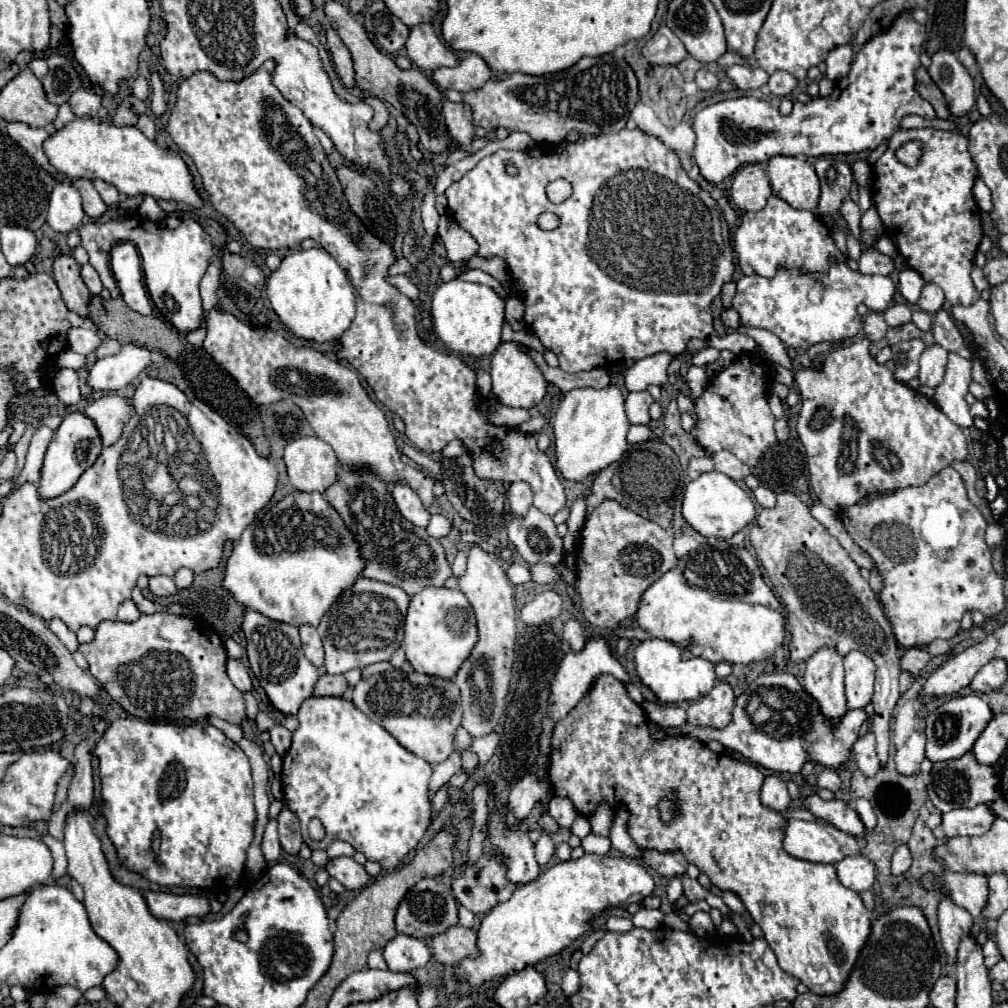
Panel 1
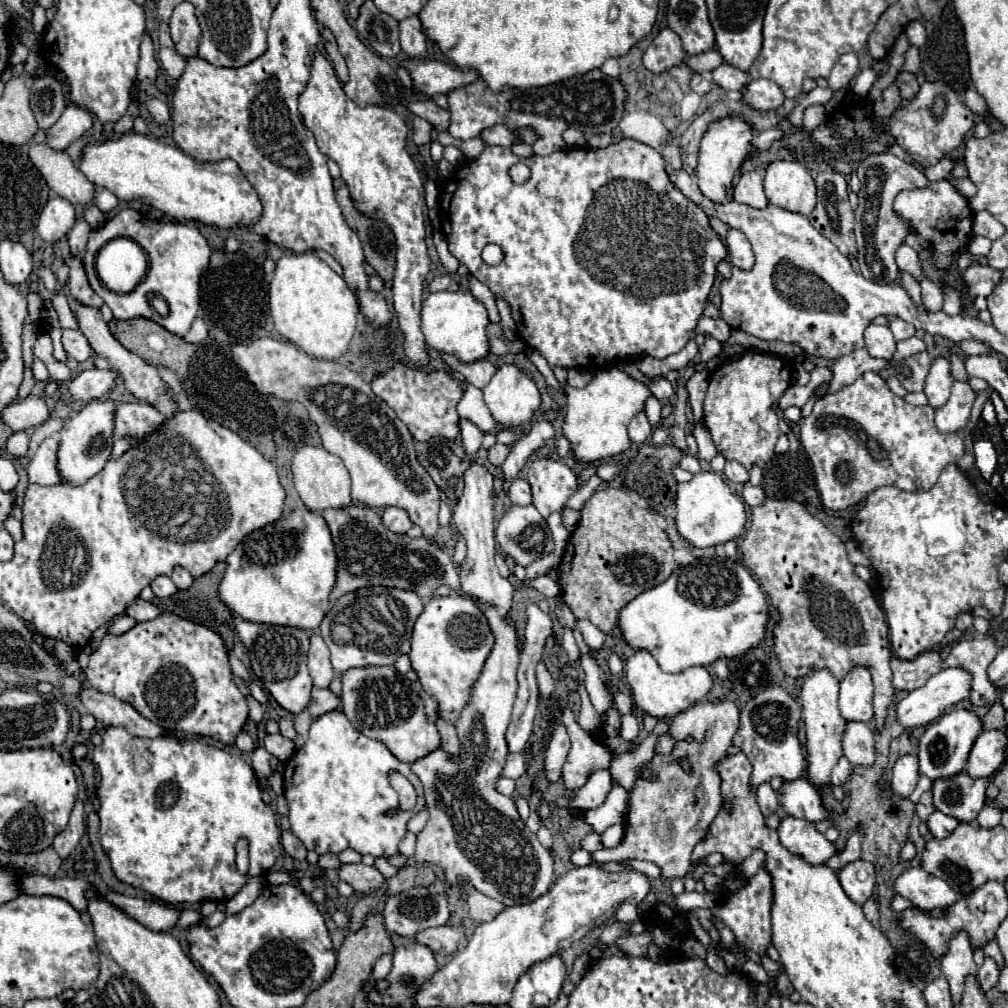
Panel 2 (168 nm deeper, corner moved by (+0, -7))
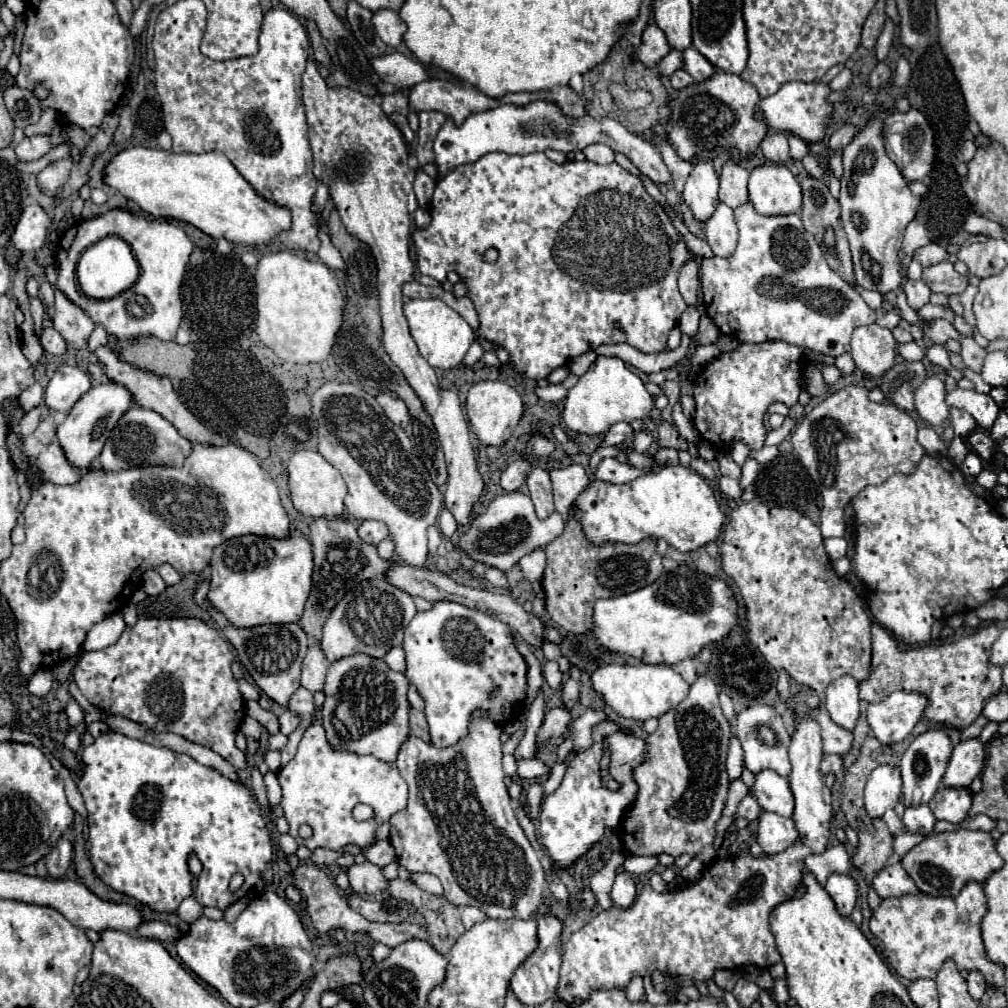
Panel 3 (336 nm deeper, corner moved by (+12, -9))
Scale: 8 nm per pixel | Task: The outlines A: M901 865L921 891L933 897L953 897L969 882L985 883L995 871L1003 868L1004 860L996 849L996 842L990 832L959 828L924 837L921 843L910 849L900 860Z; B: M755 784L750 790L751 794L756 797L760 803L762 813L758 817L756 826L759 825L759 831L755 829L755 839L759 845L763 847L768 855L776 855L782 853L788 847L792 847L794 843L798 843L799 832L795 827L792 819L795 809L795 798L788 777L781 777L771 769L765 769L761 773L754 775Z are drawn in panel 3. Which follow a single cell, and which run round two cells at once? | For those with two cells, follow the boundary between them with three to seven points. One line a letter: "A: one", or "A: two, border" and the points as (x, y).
A: one
B: two, border (762, 812), (776, 812), (791, 818)

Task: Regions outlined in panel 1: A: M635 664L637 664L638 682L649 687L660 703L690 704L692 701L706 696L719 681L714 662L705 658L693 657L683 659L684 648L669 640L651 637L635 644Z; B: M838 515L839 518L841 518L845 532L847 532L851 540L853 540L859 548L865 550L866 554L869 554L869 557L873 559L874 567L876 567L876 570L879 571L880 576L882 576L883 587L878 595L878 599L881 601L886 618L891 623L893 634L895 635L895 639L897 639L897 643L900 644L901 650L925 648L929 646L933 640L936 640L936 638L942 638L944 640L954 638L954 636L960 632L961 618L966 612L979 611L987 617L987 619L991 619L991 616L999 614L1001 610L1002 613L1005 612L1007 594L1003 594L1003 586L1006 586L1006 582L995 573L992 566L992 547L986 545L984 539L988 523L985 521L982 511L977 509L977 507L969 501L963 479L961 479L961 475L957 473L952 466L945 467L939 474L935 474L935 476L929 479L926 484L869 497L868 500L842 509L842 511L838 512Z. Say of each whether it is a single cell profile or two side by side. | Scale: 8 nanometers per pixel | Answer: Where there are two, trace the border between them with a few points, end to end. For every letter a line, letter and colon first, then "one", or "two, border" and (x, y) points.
A: one
B: one

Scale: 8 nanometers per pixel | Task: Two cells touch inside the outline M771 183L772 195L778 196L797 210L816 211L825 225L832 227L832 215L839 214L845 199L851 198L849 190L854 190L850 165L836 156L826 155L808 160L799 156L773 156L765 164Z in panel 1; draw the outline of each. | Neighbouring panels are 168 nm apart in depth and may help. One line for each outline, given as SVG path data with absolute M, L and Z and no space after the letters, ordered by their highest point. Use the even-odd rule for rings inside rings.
M801 155L773 156L765 167L772 195L797 210L816 211L821 189L811 160Z
M832 155L813 158L812 162L821 189L816 213L826 226L832 227L832 215L839 214L842 203L852 196L849 194L849 190L854 190L852 170Z

